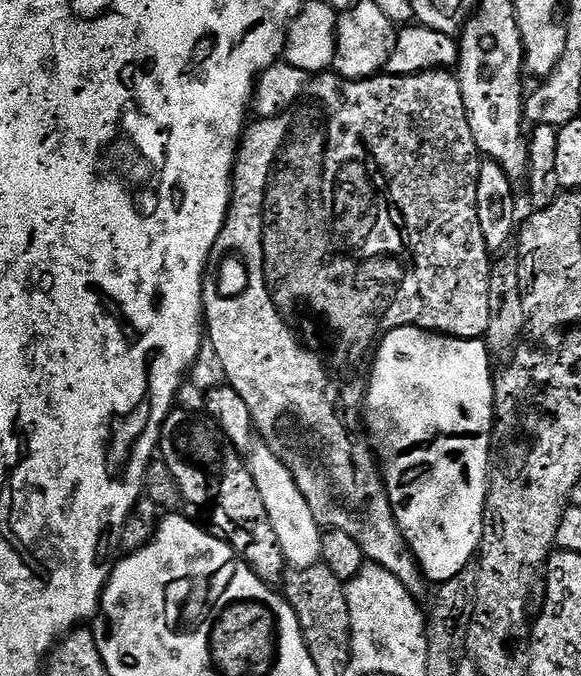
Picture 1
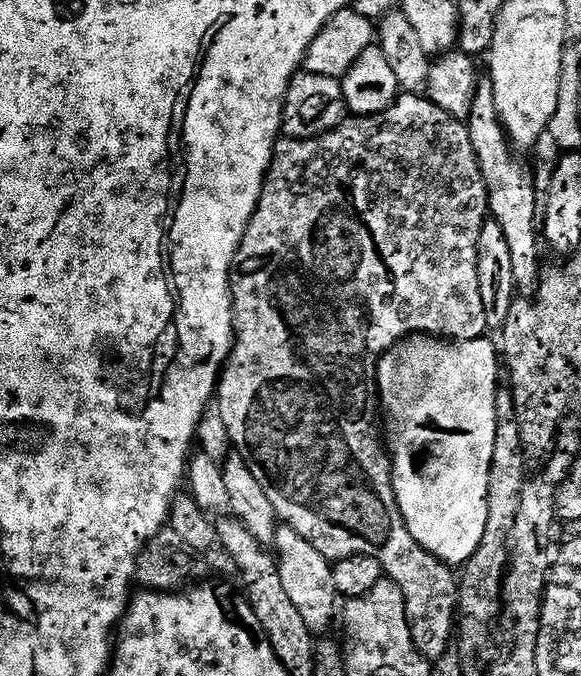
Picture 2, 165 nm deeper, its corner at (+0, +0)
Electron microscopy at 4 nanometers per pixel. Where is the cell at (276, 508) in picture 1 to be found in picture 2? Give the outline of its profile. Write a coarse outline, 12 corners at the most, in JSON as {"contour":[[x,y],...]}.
{"contour":[[276,529],[282,586],[313,634],[338,616],[333,565]]}

